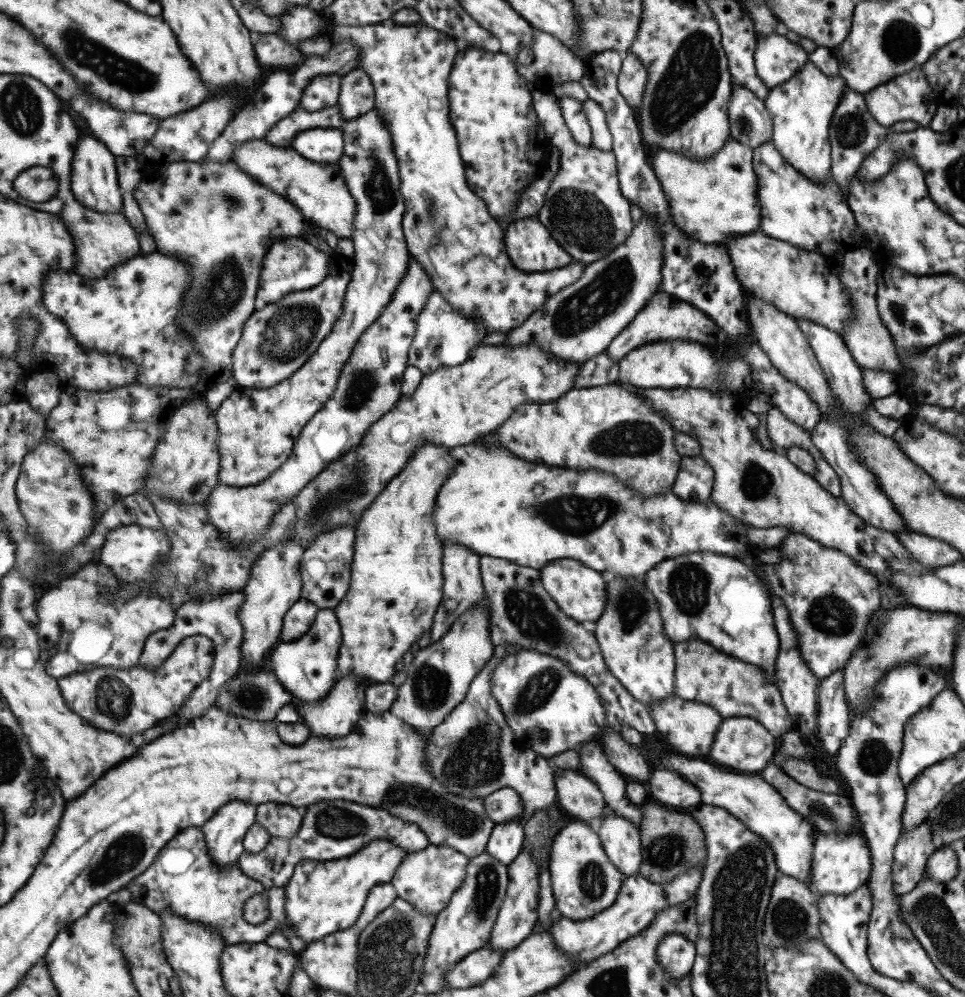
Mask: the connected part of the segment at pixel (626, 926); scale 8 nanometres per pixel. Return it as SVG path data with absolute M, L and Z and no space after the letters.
M689 868L682 874L678 874L673 880L663 884L650 883L638 873L632 874L632 876L625 877L609 908L585 920L574 921L570 918L559 917L552 921L547 931L556 947L562 950L566 956L570 956L574 962L578 962L576 966L579 968L586 966L649 926L660 910L686 901L695 894L700 878L701 869Z

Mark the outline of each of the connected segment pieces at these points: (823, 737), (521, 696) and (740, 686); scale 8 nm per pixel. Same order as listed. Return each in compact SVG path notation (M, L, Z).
M842 669L820 679L816 688L818 702L817 743L824 752L835 756L848 736L851 712L844 697Z
M523 648L512 652L491 673L490 687L515 742L522 749L535 752L547 760L567 750L575 750L583 741L594 740L605 727L605 711L598 692L584 676L573 672L566 662L556 656Z
M693 639L673 644L674 692L686 701L712 706L722 719L746 717L759 722L771 736L777 738L792 726L789 713L781 700L775 682L766 677L765 669L730 657L710 644Z

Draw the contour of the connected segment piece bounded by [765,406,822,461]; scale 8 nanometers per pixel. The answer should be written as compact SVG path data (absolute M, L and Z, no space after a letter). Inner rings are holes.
M773 406L766 412L765 422L766 432L773 446L784 449L790 446L798 446L806 450L814 461L822 458L821 453L811 442L810 431L788 421L777 407Z

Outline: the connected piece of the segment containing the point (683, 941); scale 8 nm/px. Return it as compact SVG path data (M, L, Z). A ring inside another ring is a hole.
M666 932L657 943L654 956L662 969L677 980L690 972L695 953L694 941L683 934Z

